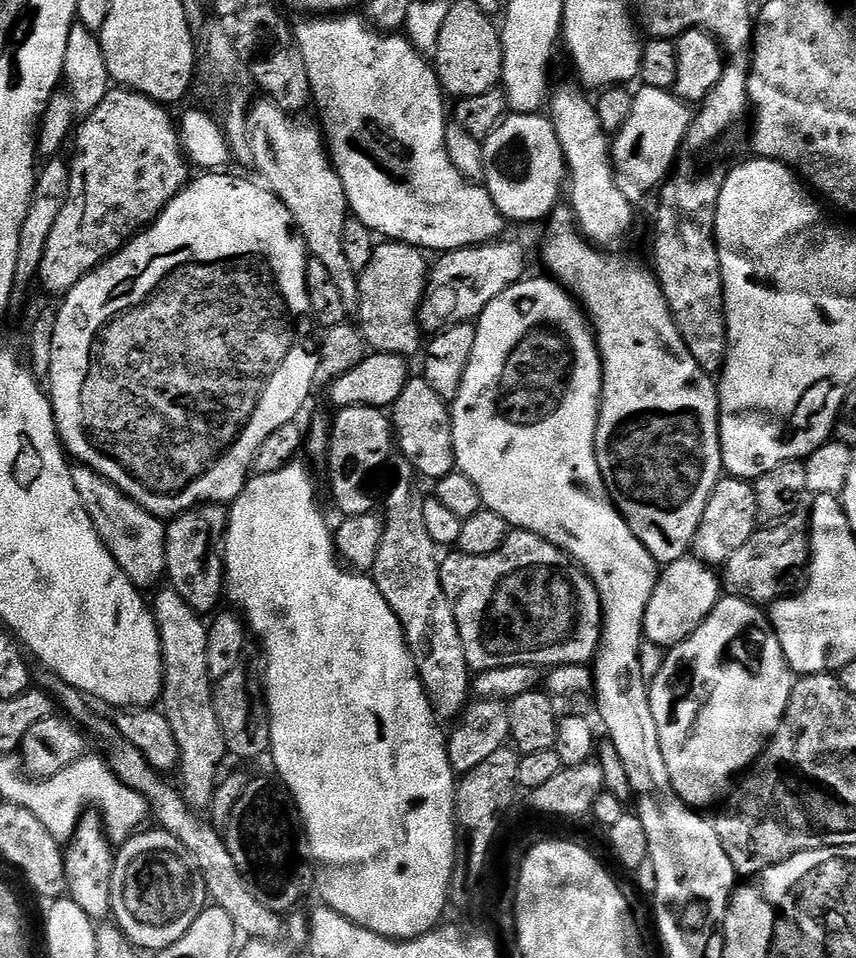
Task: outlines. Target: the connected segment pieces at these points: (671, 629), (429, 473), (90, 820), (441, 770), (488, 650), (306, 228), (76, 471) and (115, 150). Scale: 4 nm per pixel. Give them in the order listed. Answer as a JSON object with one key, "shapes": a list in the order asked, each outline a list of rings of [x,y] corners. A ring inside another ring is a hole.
{"shapes":[[[[685,558],[673,564],[663,565],[657,575],[654,594],[650,594],[650,602],[646,606],[644,619],[644,640],[656,644],[659,648],[669,649],[681,644],[714,610],[714,606],[722,599],[722,580],[716,576],[709,565],[695,558]]],[[[423,378],[409,379],[408,385],[398,394],[390,409],[390,419],[394,429],[394,440],[403,459],[412,465],[417,477],[425,476],[429,482],[446,478],[446,474],[457,471],[454,454],[454,434],[449,401],[438,398]]],[[[85,811],[63,853],[64,873],[68,879],[67,895],[78,906],[82,906],[82,910],[86,910],[93,922],[107,921],[112,911],[112,875],[116,865],[116,852],[99,811]]],[[[300,462],[287,464],[282,470],[278,470],[274,474],[266,474],[265,476],[253,475],[248,483],[245,484],[239,496],[236,497],[228,513],[228,535],[224,537],[224,579],[226,581],[227,599],[230,598],[234,603],[241,604],[241,606],[236,606],[242,609],[242,616],[246,621],[247,627],[251,631],[253,628],[260,635],[260,640],[264,643],[264,652],[268,655],[268,665],[264,668],[264,676],[262,675],[262,692],[268,701],[268,721],[272,727],[270,757],[272,756],[273,762],[276,763],[277,773],[275,772],[275,775],[290,790],[292,797],[296,799],[296,808],[304,820],[304,829],[308,831],[308,845],[312,848],[312,859],[316,867],[314,880],[318,885],[318,892],[320,888],[321,898],[324,899],[321,901],[327,907],[333,908],[338,914],[342,914],[350,922],[354,922],[374,934],[384,936],[387,940],[412,940],[415,936],[424,936],[428,932],[433,931],[437,927],[435,924],[444,916],[444,907],[447,909],[450,904],[448,891],[450,890],[452,871],[454,870],[454,858],[456,857],[456,786],[458,783],[458,773],[452,768],[452,763],[448,757],[448,741],[446,739],[445,729],[440,729],[442,727],[441,721],[438,719],[436,713],[433,712],[430,702],[426,698],[424,687],[420,681],[420,675],[416,669],[416,663],[413,662],[408,644],[404,641],[404,631],[394,614],[394,610],[390,610],[386,598],[382,598],[382,594],[378,590],[376,583],[372,581],[371,575],[349,570],[342,563],[336,551],[333,529],[330,527],[330,524],[328,528],[323,514],[320,513],[320,504],[316,501],[316,484],[312,481],[311,474],[300,465]]],[[[512,530],[494,554],[471,556],[459,550],[449,551],[440,561],[440,577],[458,622],[466,662],[473,673],[515,664],[588,666],[595,661],[604,626],[600,595],[583,568],[545,536],[539,536],[537,532]]],[[[260,98],[249,107],[247,114],[246,135],[250,149],[251,163],[256,163],[260,171],[259,179],[266,185],[268,191],[274,193],[284,203],[286,210],[296,223],[296,231],[308,248],[311,259],[322,262],[328,267],[328,271],[334,277],[334,283],[338,285],[338,291],[342,293],[342,302],[346,302],[346,310],[350,314],[359,313],[360,310],[360,281],[358,273],[350,266],[346,259],[346,253],[342,247],[342,230],[350,215],[346,190],[342,186],[342,178],[338,178],[336,167],[332,164],[331,155],[326,147],[325,137],[321,129],[315,123],[307,124],[300,120],[299,115],[287,112],[279,108],[275,102],[267,98]]],[[[73,467],[72,477],[78,490],[78,498],[82,498],[82,506],[86,506],[86,514],[90,514],[100,535],[100,541],[108,547],[114,562],[118,562],[126,578],[130,578],[130,582],[137,588],[155,589],[165,579],[168,570],[166,566],[168,529],[165,521],[155,516],[153,512],[147,512],[138,502],[128,497],[117,484],[112,484],[107,477],[93,468]]],[[[116,86],[98,102],[95,110],[79,121],[74,132],[76,153],[70,156],[70,198],[58,222],[54,222],[38,277],[50,291],[67,294],[79,280],[120,251],[136,233],[154,223],[167,204],[189,183],[190,161],[180,143],[177,121],[174,116],[172,120],[168,112],[171,111],[164,104],[141,92]]]]}

